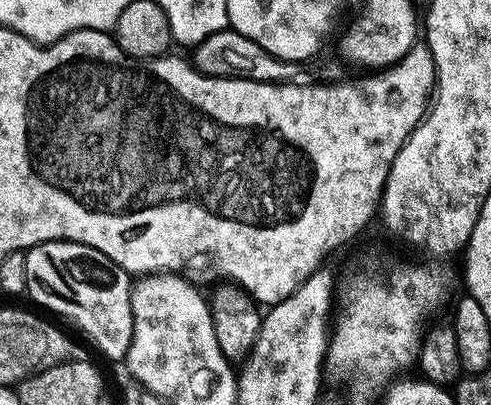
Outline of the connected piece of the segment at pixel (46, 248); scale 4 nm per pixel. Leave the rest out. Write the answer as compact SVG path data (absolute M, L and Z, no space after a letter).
M46 241L41 245L35 245L26 250L25 279L27 287L26 296L31 296L39 305L68 317L79 329L84 329L91 336L91 341L111 361L122 362L126 358L131 346L133 335L133 315L131 314L131 290L133 288L132 274L125 269L116 270L115 281L107 286L105 282L96 277L95 274L82 271L82 264L87 255L86 246L76 241Z

